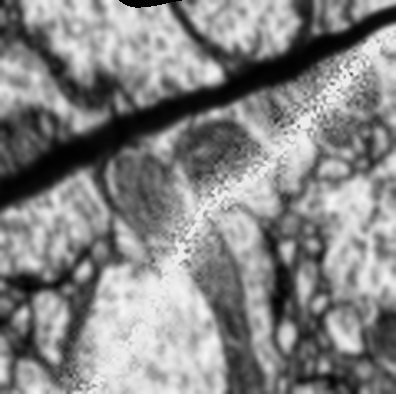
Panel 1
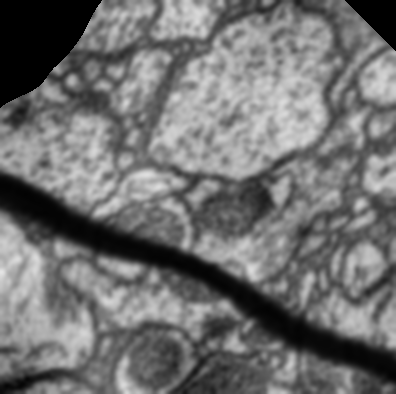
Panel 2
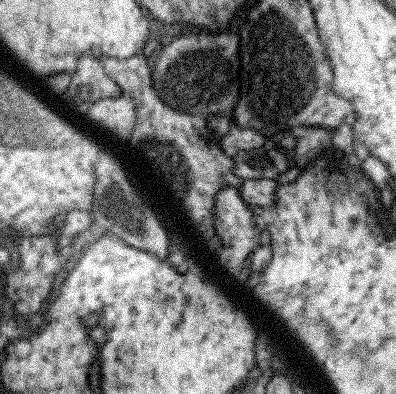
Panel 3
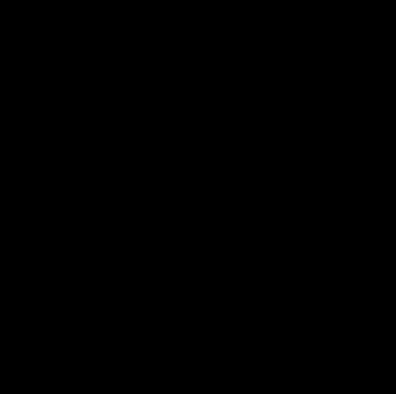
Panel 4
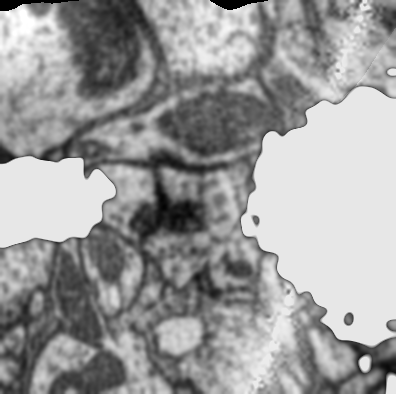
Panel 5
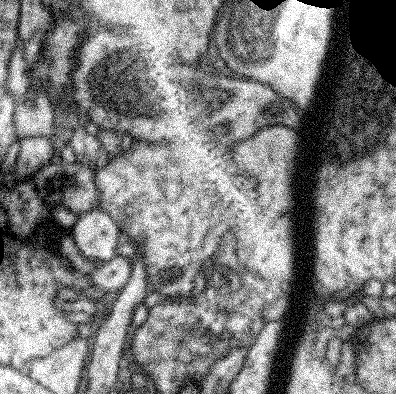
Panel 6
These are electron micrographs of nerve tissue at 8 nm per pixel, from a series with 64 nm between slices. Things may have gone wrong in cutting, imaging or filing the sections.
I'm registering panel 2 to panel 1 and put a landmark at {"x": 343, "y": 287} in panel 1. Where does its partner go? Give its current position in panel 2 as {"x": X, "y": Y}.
{"x": 334, "y": 304}

